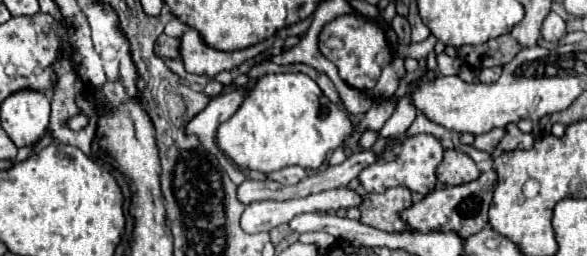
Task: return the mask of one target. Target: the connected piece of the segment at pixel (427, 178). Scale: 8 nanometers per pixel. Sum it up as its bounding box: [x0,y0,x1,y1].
[357,134,443,194]

